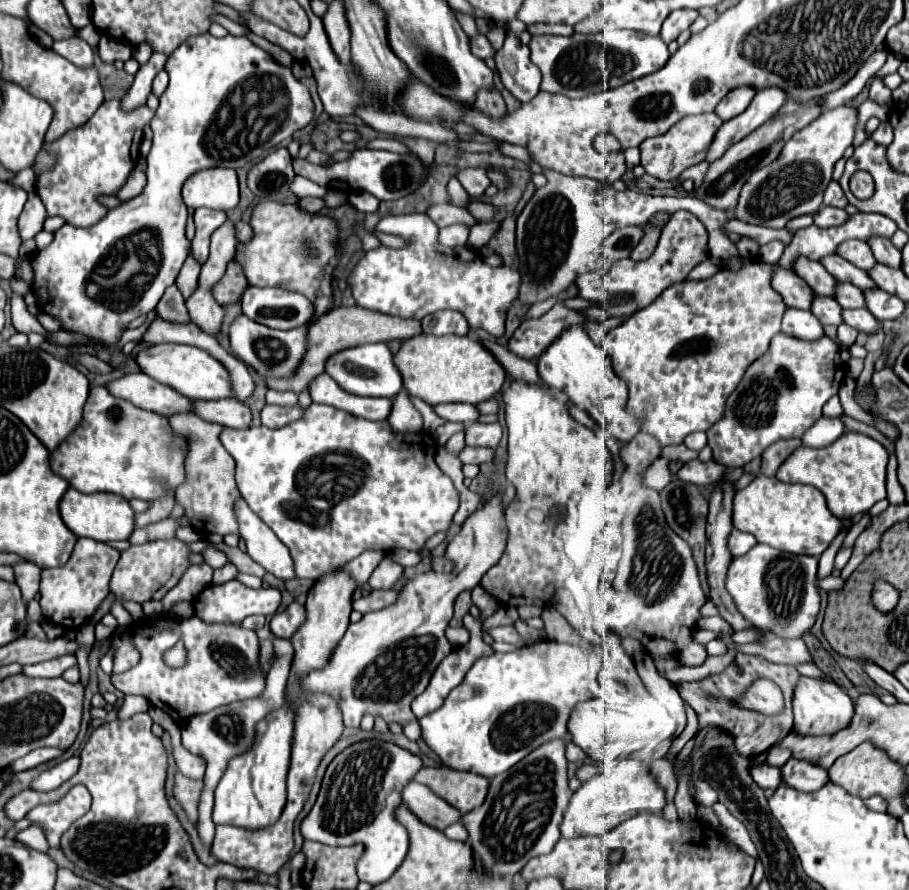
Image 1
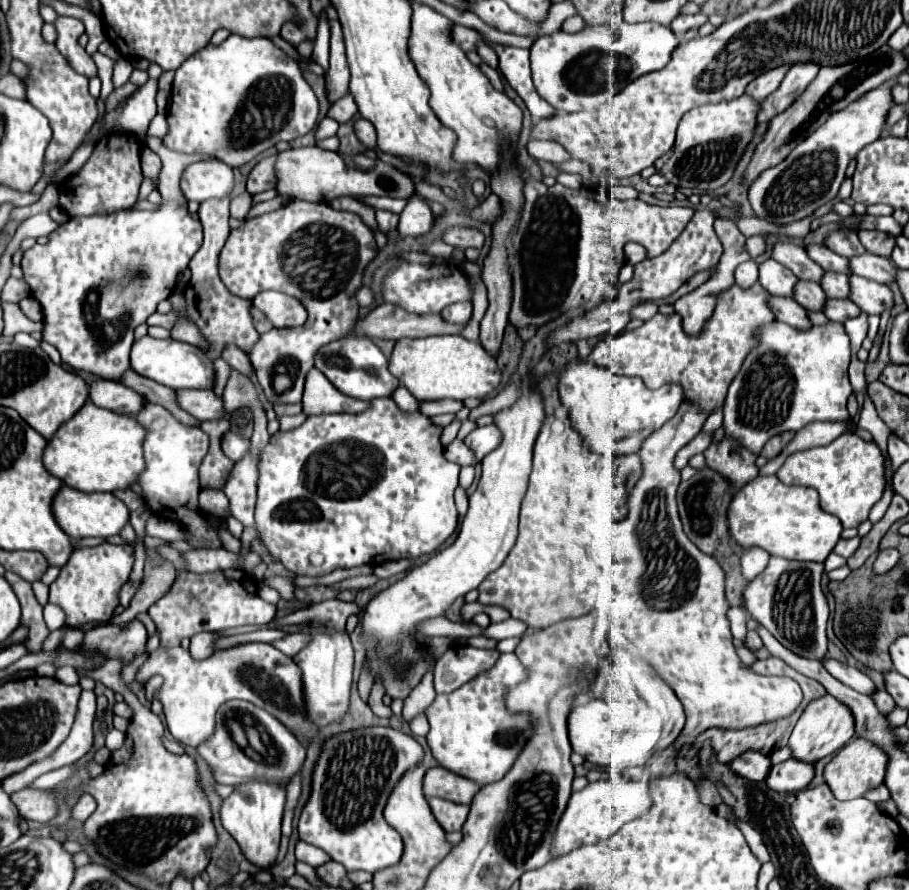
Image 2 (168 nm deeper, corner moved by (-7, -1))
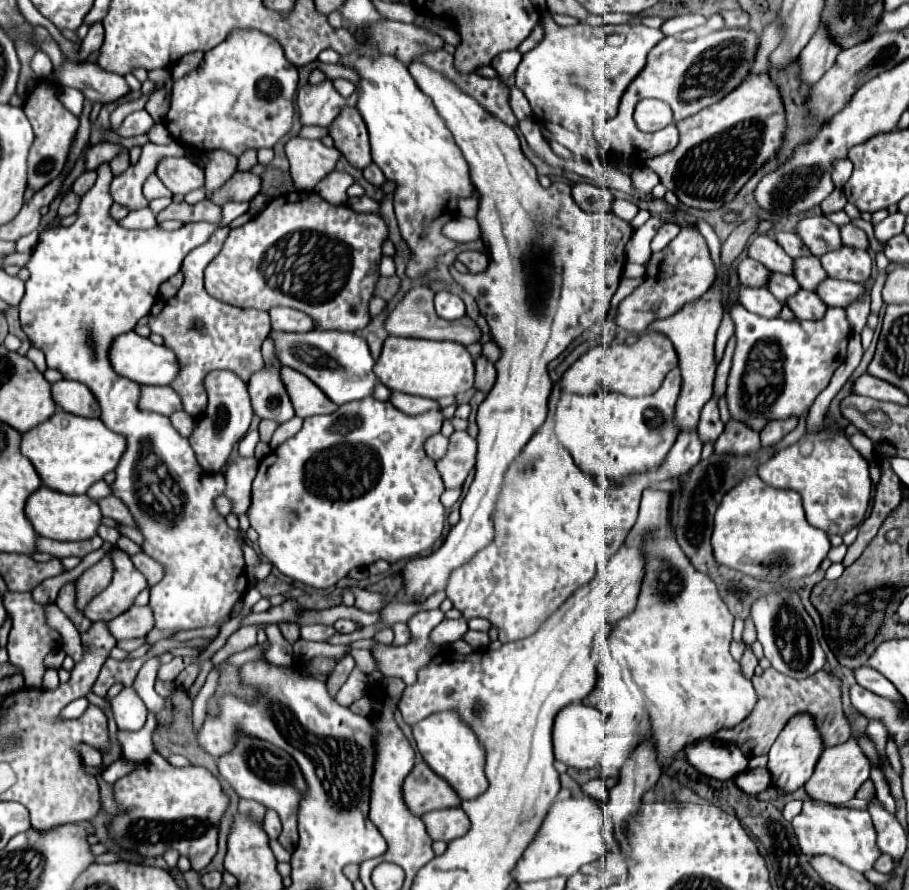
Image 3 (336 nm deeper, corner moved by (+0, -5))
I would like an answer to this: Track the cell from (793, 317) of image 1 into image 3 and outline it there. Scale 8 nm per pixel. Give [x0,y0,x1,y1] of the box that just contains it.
[738,287,782,317]

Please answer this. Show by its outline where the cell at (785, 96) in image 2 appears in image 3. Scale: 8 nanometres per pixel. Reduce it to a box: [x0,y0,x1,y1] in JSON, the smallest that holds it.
[798,25,842,83]

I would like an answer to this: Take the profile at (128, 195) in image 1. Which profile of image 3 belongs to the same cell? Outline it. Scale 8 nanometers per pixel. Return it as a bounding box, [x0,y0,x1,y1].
[120,207,156,229]

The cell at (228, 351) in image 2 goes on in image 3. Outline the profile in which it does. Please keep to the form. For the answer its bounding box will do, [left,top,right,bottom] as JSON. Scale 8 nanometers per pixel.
[188,371,254,473]

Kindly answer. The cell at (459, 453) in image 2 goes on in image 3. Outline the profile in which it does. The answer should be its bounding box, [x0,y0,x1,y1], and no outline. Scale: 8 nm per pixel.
[424,433,448,461]

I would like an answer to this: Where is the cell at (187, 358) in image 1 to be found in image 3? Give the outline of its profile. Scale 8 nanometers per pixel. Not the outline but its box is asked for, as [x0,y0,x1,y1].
[110,331,178,385]

